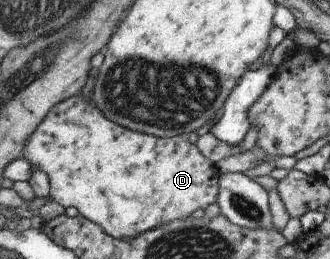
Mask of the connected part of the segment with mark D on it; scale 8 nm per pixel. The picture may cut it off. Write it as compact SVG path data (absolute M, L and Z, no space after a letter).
M82 92L77 95L68 97L67 99L57 102L45 114L41 123L24 139L23 147L20 155L23 156L32 168L38 167L45 175L49 184L48 197L65 207L75 207L79 216L87 218L89 221L96 223L102 227L111 237L117 239L134 238L141 232L147 231L152 227L158 226L160 223L167 223L171 220L184 220L188 218L193 211L197 209L205 209L207 205L216 201L218 194L218 177L221 175L215 164L209 162L207 158L201 155L195 144L187 142L185 136L171 136L168 138L158 138L149 134L139 133L126 127L120 126L118 123L107 119L107 116L99 111L88 99L87 93Z

